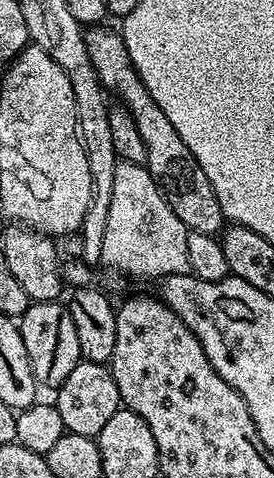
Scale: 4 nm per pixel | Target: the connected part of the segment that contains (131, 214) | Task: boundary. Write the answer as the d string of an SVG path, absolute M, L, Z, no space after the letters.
M118 161L115 165L111 204L108 206L108 221L105 226L101 262L110 267L115 267L118 271L123 271L126 275L139 275L142 279L154 279L154 281L161 280L163 275L188 275L190 274L190 266L188 265L188 237L186 236L186 233L186 226L184 226L180 221L180 217L176 217L176 213L172 213L172 209L168 205L168 201L160 193L160 189L156 185L156 181L152 177L152 173L145 167L145 165Z

